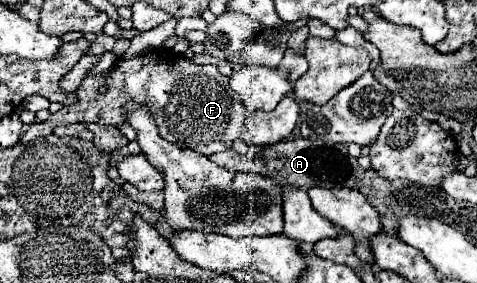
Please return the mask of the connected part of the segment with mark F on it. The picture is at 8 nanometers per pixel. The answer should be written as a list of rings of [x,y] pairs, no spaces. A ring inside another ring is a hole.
[[[166,47],[130,59],[118,59],[116,65],[104,73],[104,85],[107,91],[104,97],[98,97],[96,75],[88,75],[76,91],[78,103],[52,113],[52,117],[44,123],[32,123],[22,135],[22,141],[30,143],[38,137],[46,137],[58,125],[98,123],[120,127],[127,123],[123,106],[128,101],[136,101],[138,105],[148,105],[162,139],[178,145],[180,149],[194,149],[204,155],[212,155],[228,149],[232,141],[244,133],[248,117],[252,117],[238,95],[230,89],[228,77],[220,75],[214,65],[196,65]]]

